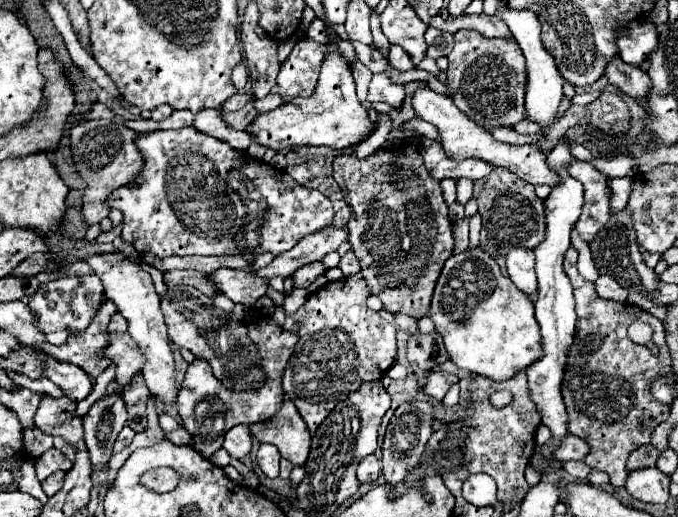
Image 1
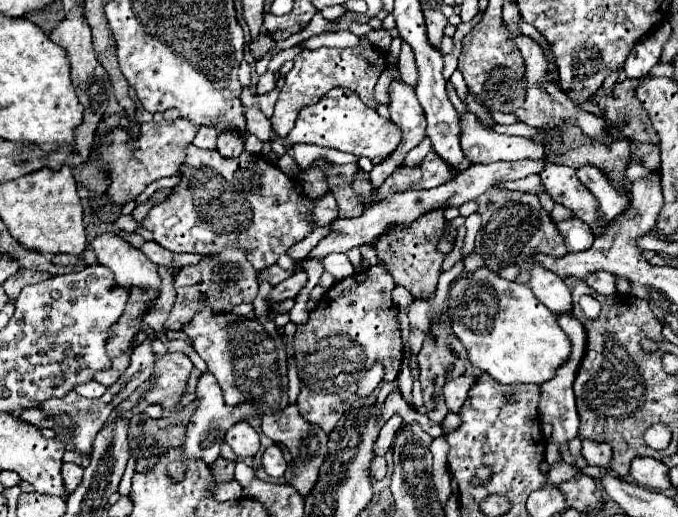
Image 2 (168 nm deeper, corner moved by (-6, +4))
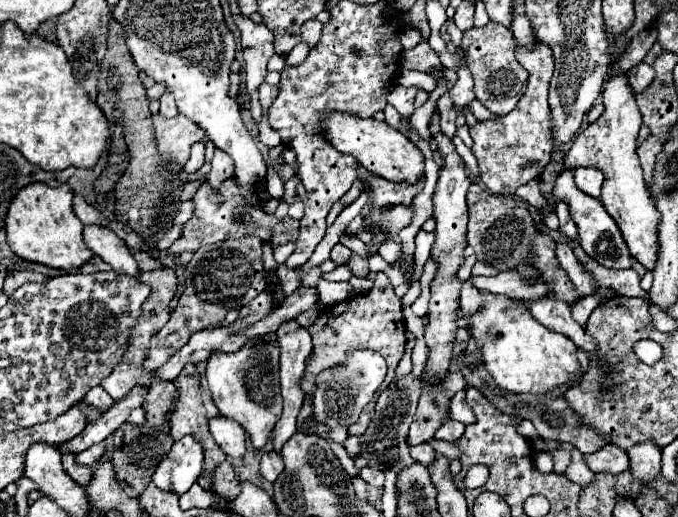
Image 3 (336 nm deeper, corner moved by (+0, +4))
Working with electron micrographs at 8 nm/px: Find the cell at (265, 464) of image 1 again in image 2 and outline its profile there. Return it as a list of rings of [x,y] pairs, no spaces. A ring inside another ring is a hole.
[[[271,445],[263,451],[263,469],[267,471],[267,475],[271,477],[283,477],[287,463],[283,459],[283,453],[277,445]]]

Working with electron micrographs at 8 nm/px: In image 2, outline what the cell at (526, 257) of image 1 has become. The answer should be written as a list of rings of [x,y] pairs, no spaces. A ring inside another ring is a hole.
[[[537,263],[533,265],[531,271],[531,281],[529,281],[531,291],[535,297],[555,315],[567,315],[573,311],[573,301],[567,285],[563,279],[559,279],[555,273],[539,267]]]

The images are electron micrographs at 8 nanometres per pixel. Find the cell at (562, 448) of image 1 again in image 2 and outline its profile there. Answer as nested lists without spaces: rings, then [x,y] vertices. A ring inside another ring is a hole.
[[[583,441],[583,457],[587,461],[587,465],[593,467],[611,467],[611,459],[613,459],[613,449],[607,443],[597,443],[597,441]]]

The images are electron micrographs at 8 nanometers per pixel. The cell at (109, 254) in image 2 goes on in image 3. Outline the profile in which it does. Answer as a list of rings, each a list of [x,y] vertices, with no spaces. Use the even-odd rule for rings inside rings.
[[[85,225],[83,227],[83,243],[95,255],[99,255],[105,263],[109,263],[113,267],[113,271],[139,277],[141,271],[137,267],[137,261],[133,259],[125,241],[119,239],[113,231],[99,227],[99,225]]]

